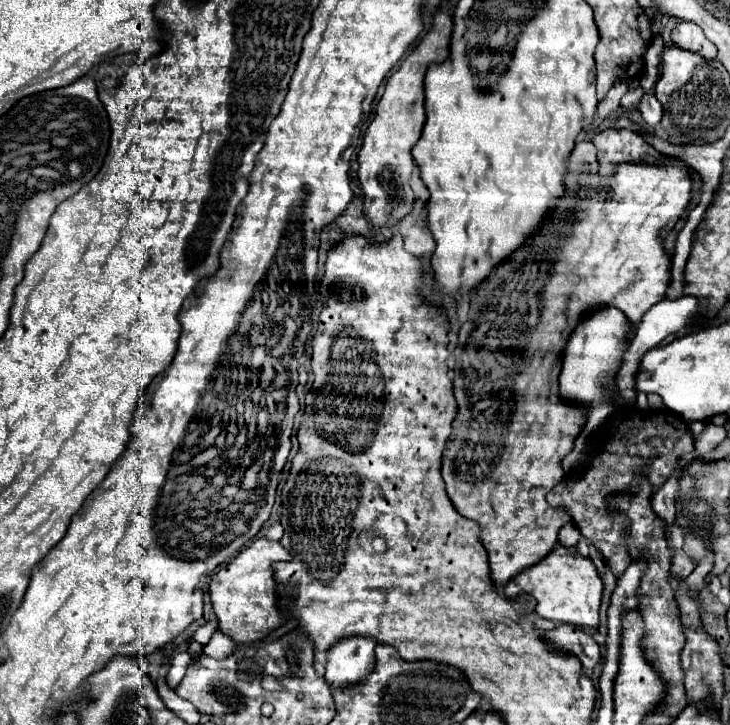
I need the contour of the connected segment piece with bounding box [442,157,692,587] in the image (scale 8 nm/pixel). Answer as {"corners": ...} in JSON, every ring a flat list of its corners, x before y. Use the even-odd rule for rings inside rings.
{"corners":[[670,157,668,161,628,161,628,163,618,163,616,171,612,177,604,179,600,175,592,175,588,169,578,177,576,185,566,185,566,195,558,199,554,209,548,211,544,223,530,235,530,239,520,245,514,253,510,253,500,265,496,265,488,277,470,293,470,313,466,323,460,327,458,333,458,349,456,349,456,365,454,365,454,397,458,403,458,413,452,421,452,435,446,441,444,457,442,457,442,477,446,483,446,493,450,501,454,503,456,511,464,515,466,519,474,519,480,525,480,541,484,549,488,551,488,563,490,563,490,575,496,587,504,587,508,579,512,579,516,573,522,569,538,563,544,559,550,549,558,543,558,531,564,523,572,521,570,513,564,507,552,507,546,503,546,493,562,481,564,469,562,469,562,459,572,451,576,437,582,433,586,425,586,413,584,409,572,407,570,401,566,401,560,393,558,387,558,373,562,367,562,353,566,349,568,337,580,323,580,319,592,311,604,309,604,307,618,307,628,321,636,327,642,321,642,315,656,305,658,301,664,299,668,283,670,283,670,251,664,245,666,235,676,227,676,223,682,219,686,207,690,205,690,193,692,193,692,177,690,177,692,167,678,159]]}

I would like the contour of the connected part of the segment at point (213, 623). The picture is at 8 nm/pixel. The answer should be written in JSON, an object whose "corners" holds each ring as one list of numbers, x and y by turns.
{"corners":[[212,617,208,623,204,623,202,627,198,627,196,629,196,633,192,635,192,639,194,641,198,641,198,643,208,643,210,641,210,637,212,637,212,633,218,629,218,619,216,617]]}

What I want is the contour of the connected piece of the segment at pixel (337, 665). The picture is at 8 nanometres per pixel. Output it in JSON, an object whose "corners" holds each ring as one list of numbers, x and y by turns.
{"corners":[[364,635,342,637,326,651,326,681,334,689,350,687,374,669,376,641]]}

